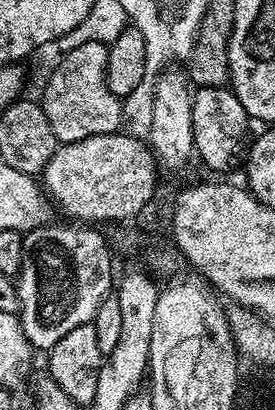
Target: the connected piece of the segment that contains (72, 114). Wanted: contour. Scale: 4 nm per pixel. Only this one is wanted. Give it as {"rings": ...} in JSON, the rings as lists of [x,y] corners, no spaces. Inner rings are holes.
{"rings":[[[87,41],[73,51],[63,53],[61,59],[61,63],[53,69],[52,76],[44,87],[44,99],[42,98],[46,121],[50,121],[50,129],[54,129],[56,140],[61,144],[77,143],[86,137],[119,132],[122,127],[122,103],[114,93],[110,93],[110,85],[106,85],[108,44]]]}

